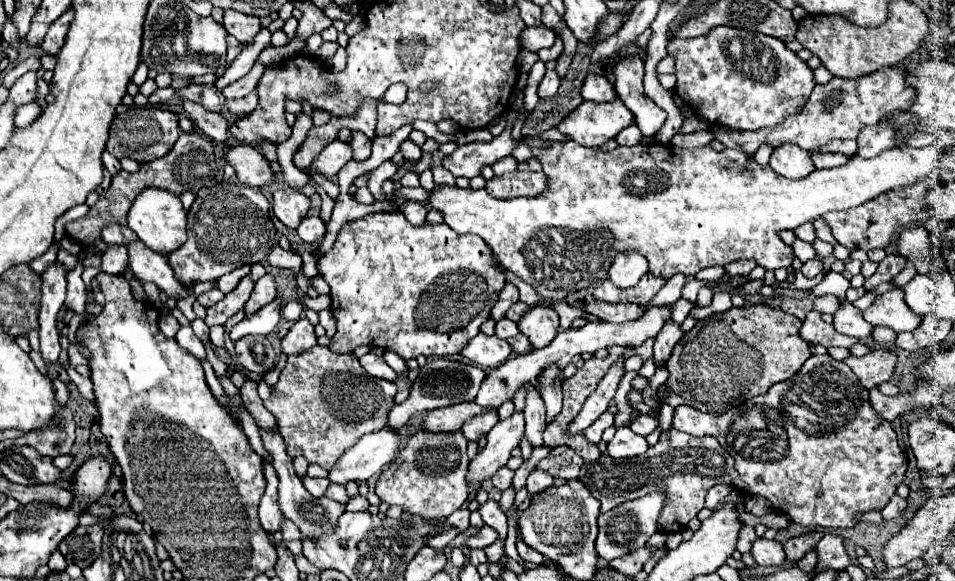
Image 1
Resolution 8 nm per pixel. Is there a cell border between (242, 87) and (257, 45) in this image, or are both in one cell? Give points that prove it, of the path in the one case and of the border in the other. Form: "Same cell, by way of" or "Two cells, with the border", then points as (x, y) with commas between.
Two cells, with the border (221, 90), (235, 83), (238, 79), (245, 77), (256, 62)

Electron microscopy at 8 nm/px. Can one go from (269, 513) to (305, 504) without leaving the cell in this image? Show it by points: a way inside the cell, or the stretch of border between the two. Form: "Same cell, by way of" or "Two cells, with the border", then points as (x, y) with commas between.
Two cells, with the border (271, 460), (279, 479), (278, 503), (286, 519)

